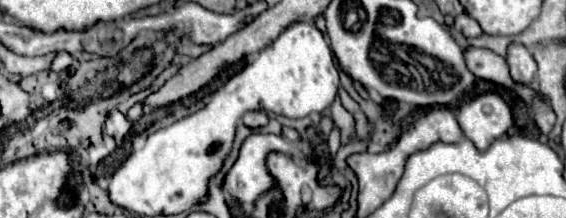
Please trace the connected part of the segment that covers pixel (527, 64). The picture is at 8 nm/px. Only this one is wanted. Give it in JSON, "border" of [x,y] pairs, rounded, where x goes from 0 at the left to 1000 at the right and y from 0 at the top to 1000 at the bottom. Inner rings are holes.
{"border":[[[903,202],[899,211],[899,257],[896,257],[896,294],[903,321],[903,358],[913,385],[938,385],[945,367],[949,339],[949,294],[938,257],[938,239],[920,211],[920,202]]]}

